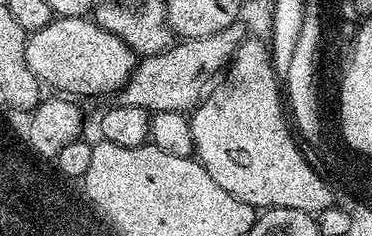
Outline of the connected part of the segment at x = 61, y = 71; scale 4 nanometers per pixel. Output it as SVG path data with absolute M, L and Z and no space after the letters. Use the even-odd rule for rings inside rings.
M87 16L52 18L45 30L28 35L25 58L40 85L47 87L48 84L59 91L56 93L71 98L118 93L131 77L137 63L137 54L128 44L121 43Z

